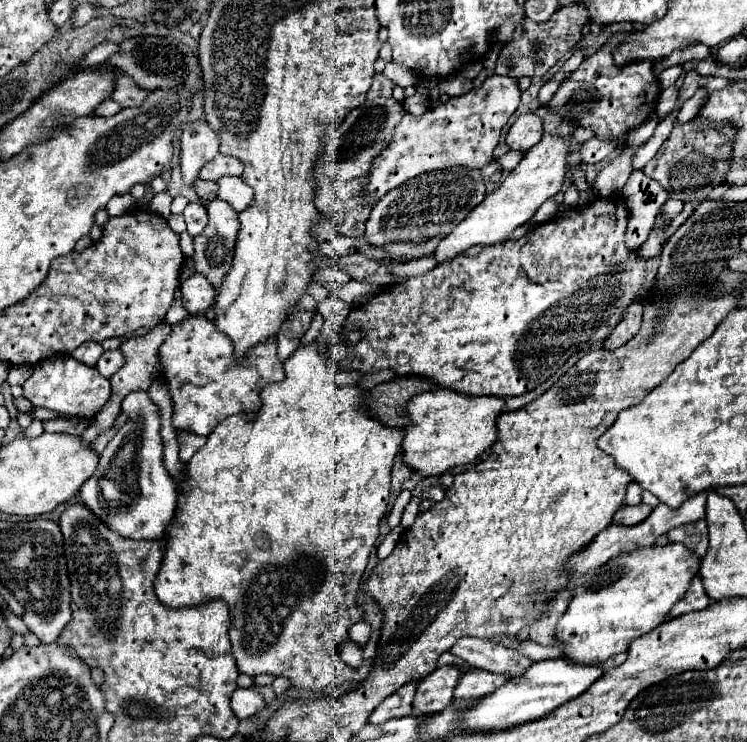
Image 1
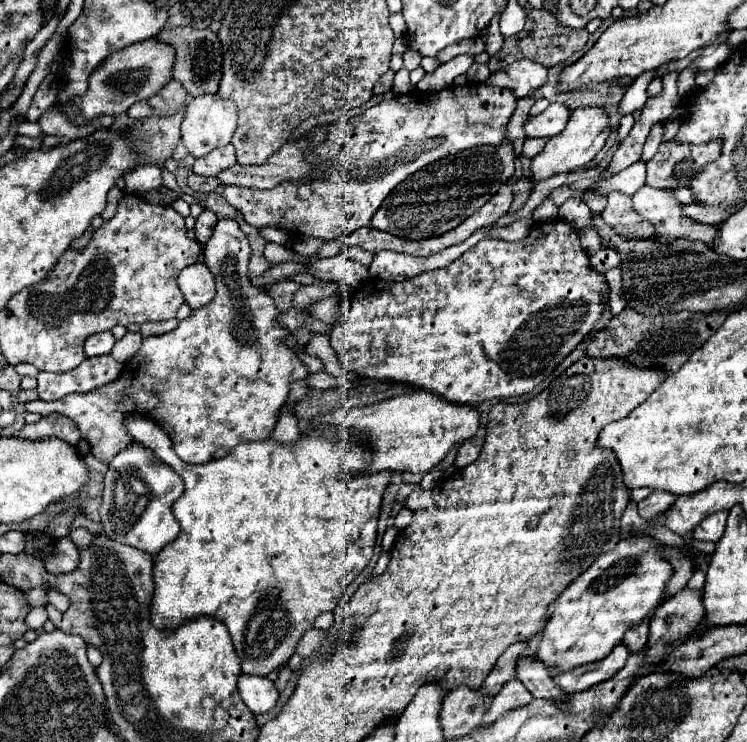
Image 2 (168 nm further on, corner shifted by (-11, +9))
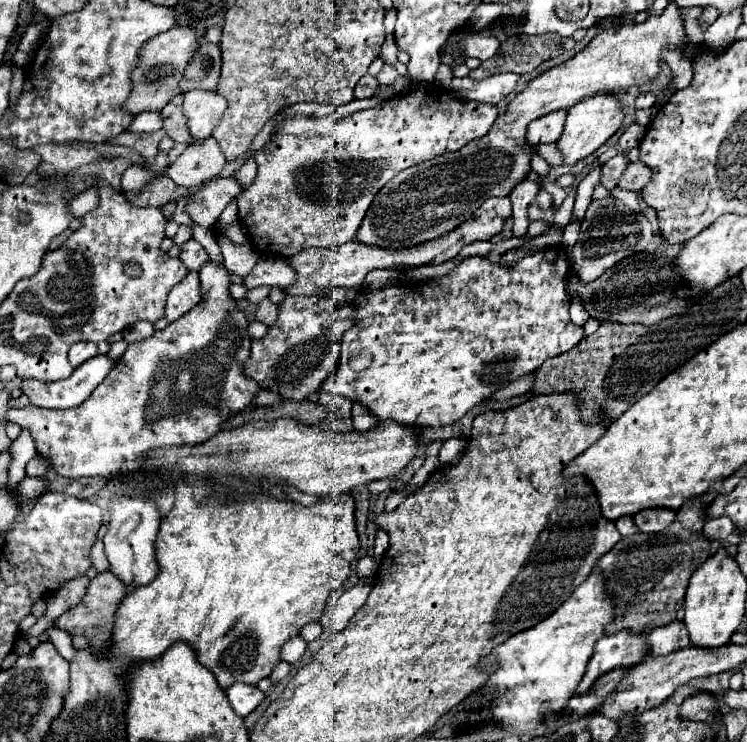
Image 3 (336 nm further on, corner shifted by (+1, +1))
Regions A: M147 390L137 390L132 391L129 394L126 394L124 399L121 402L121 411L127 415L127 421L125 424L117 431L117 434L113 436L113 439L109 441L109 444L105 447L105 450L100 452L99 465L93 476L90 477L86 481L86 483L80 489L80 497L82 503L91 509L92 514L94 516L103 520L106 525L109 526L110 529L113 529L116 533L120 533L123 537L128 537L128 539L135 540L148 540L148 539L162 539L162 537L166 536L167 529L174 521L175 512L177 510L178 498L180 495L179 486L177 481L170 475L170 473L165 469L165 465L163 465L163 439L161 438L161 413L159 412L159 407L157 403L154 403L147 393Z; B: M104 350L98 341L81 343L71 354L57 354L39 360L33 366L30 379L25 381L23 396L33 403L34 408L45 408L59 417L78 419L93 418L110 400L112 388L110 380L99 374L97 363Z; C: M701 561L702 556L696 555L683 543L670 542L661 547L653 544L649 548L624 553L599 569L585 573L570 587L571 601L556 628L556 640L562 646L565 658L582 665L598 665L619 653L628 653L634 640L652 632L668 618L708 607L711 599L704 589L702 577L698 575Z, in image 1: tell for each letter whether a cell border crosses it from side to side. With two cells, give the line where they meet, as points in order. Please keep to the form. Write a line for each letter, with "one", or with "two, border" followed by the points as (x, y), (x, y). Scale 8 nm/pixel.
A: one
B: two, border (70, 355), (88, 366), (95, 367)
C: two, border (697, 575), (692, 579), (688, 590), (672, 607), (667, 615), (668, 617)

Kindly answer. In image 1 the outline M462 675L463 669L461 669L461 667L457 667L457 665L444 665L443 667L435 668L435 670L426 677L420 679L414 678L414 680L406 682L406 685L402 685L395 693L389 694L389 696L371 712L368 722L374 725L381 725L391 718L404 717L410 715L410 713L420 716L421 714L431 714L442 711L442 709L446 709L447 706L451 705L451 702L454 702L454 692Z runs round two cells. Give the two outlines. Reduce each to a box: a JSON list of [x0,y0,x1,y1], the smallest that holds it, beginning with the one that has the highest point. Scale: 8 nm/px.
[[412,665,463,714],[368,680,420,725]]

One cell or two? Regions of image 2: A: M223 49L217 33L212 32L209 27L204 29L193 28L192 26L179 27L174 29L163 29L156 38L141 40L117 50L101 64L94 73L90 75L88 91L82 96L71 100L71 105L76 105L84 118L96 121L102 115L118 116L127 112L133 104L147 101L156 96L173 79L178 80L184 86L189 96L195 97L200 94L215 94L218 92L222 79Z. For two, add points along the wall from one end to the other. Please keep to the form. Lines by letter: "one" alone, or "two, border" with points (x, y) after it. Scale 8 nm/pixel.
A: two, border (156, 38), (170, 42), (173, 45), (175, 50), (175, 60), (172, 66), (173, 78)

